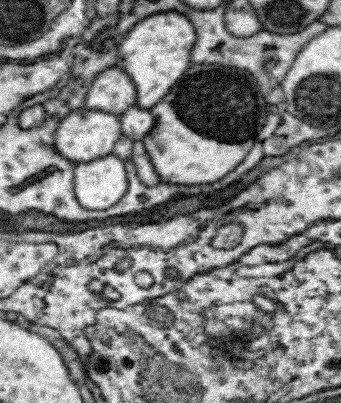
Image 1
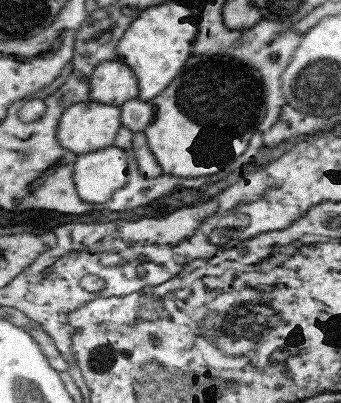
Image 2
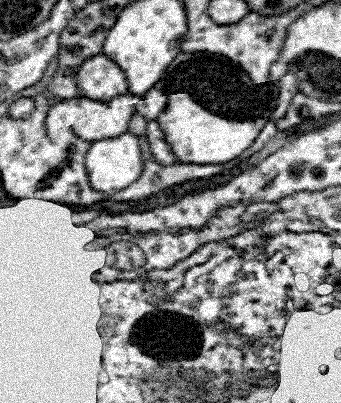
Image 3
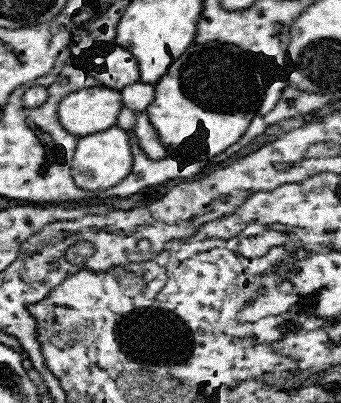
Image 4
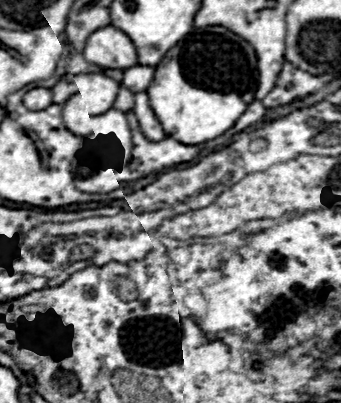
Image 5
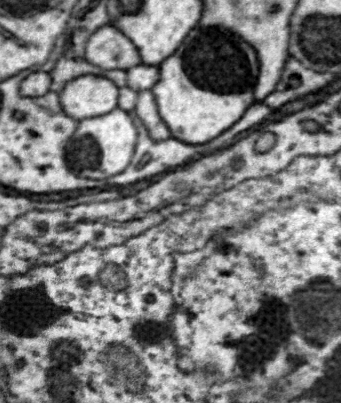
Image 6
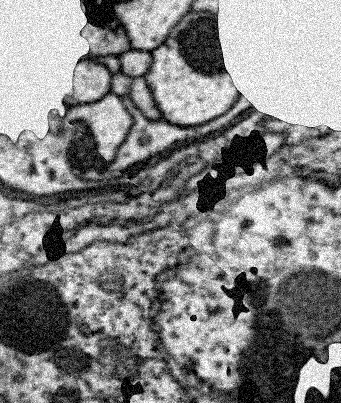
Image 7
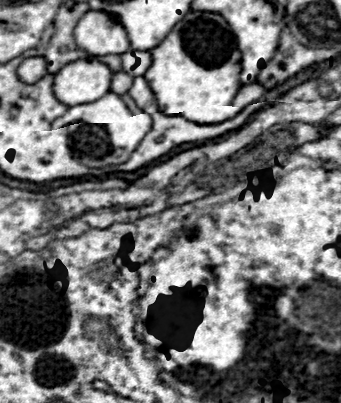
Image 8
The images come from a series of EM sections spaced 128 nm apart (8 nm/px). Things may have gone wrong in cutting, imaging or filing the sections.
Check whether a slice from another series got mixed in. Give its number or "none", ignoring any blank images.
none

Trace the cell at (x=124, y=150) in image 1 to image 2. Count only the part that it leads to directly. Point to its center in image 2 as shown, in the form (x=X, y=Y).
(x=124, y=140)

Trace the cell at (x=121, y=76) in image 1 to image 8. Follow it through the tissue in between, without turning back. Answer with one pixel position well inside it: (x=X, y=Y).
(x=97, y=33)

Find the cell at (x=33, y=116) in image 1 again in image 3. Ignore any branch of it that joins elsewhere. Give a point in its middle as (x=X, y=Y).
(x=22, y=109)

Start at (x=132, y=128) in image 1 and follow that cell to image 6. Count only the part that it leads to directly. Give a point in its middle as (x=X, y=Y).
(x=144, y=78)

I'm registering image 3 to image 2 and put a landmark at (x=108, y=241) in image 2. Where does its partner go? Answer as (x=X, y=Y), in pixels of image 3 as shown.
(x=120, y=237)

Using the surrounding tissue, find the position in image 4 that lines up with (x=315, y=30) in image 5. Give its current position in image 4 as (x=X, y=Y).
(x=318, y=38)

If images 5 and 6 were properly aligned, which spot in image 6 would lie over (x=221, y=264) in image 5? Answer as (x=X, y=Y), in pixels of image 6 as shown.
(x=224, y=272)

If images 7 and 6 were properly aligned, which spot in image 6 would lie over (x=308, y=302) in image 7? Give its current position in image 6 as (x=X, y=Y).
(x=316, y=308)

